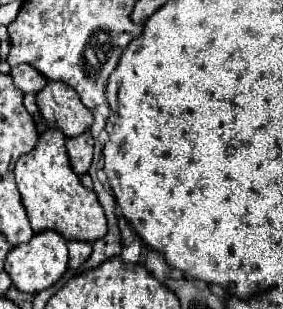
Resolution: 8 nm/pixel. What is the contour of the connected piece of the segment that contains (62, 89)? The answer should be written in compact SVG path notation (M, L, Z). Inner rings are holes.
M49 81L43 91L37 93L39 111L49 127L57 127L65 137L75 137L89 131L93 113L79 101L77 93L63 81Z

